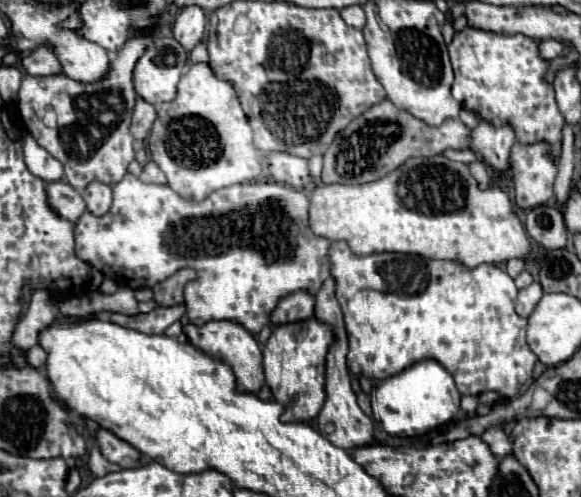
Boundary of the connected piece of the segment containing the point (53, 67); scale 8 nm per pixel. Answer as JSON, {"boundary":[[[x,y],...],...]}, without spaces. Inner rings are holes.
{"boundary":[[[49,47],[35,49],[29,57],[21,59],[21,65],[23,65],[23,69],[29,75],[53,75],[53,73],[61,73],[59,59],[55,57],[55,53]]]}

